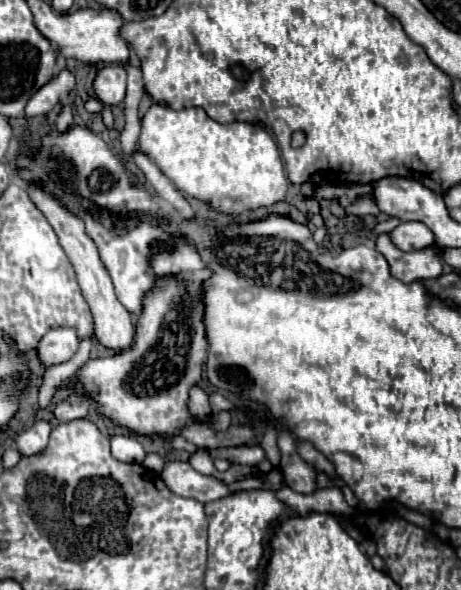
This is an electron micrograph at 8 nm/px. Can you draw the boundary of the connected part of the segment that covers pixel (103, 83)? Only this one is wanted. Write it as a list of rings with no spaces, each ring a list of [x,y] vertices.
[[[108,65],[98,71],[94,91],[104,105],[122,103],[126,97],[126,69],[122,65]]]

